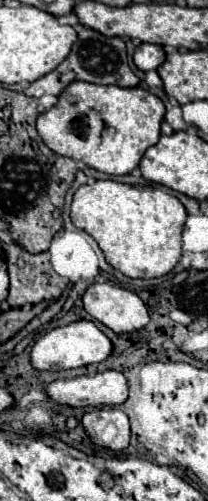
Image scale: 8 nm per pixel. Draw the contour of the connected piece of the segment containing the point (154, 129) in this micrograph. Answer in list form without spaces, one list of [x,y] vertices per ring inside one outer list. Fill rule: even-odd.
[[[74,81],[60,93],[58,103],[38,117],[36,127],[54,153],[84,161],[88,167],[108,175],[128,175],[138,167],[144,151],[158,143],[162,119],[164,103],[140,87],[126,89]]]

